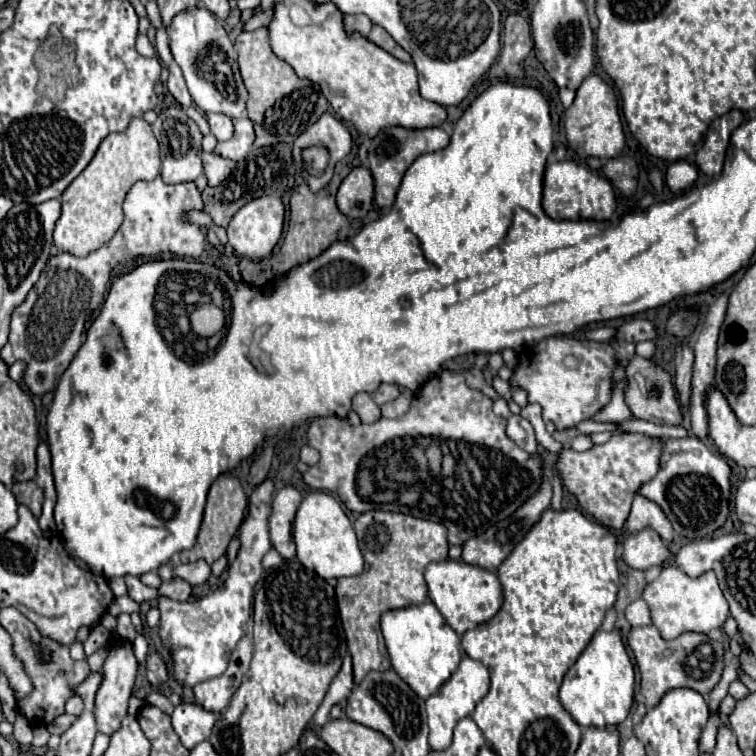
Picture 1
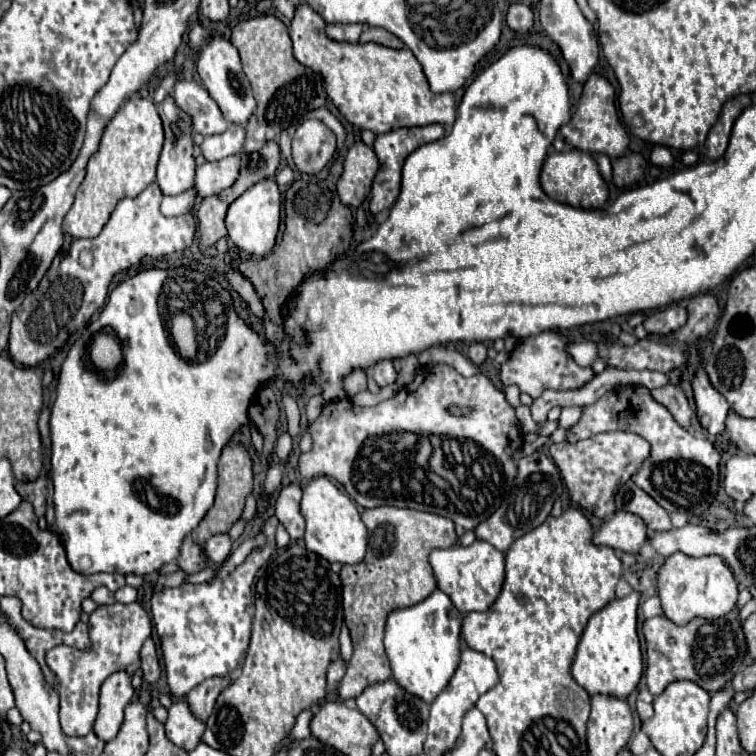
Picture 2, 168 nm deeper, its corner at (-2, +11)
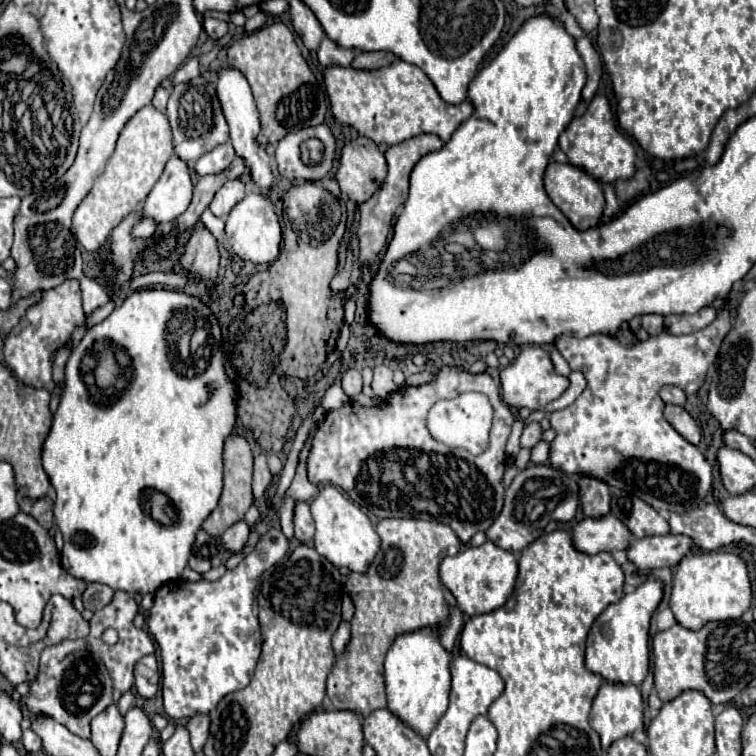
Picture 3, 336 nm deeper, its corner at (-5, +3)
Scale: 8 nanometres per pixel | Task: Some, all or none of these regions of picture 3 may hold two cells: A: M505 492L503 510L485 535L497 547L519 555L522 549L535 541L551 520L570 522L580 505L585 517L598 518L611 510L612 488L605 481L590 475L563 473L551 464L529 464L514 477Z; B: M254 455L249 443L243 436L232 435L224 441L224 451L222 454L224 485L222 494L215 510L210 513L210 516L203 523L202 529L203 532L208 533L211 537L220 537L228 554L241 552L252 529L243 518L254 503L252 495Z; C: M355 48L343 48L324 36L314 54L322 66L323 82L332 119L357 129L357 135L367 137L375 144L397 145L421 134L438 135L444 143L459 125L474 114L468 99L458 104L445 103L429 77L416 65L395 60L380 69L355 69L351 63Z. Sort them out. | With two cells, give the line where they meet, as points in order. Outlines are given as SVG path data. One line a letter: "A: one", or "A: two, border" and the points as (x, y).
A: two, border (578, 476), (578, 490), (579, 504)
B: two, border (243, 521), (235, 522), (219, 536)
C: two, border (350, 66), (330, 64), (323, 68)

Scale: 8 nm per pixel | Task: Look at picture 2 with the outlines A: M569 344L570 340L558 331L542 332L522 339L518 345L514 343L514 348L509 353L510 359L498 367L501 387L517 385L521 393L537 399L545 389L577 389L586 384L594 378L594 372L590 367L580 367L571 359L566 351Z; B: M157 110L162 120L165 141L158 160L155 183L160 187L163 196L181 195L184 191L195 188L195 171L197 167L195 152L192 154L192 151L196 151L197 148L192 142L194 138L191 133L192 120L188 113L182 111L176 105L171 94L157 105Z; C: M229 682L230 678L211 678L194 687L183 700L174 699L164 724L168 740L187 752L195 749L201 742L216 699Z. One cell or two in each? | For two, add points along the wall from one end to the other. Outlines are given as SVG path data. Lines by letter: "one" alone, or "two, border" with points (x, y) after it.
A: one
B: one
C: two, border (184, 698), (189, 710), (204, 724)

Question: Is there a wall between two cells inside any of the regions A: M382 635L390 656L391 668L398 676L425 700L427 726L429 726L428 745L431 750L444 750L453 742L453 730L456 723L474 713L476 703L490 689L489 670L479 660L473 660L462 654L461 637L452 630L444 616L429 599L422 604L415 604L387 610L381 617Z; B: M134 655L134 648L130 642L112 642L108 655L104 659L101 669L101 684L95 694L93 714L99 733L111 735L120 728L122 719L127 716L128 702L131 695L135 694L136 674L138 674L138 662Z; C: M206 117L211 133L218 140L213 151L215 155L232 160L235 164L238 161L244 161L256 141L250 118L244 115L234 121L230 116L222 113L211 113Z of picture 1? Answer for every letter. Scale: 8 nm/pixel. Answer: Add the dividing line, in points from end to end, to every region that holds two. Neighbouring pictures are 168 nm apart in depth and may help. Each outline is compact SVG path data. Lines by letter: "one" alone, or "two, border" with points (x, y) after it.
A: two, border (462, 654), (453, 672), (425, 701)
B: one
C: two, border (235, 121), (233, 134), (228, 139), (218, 141)

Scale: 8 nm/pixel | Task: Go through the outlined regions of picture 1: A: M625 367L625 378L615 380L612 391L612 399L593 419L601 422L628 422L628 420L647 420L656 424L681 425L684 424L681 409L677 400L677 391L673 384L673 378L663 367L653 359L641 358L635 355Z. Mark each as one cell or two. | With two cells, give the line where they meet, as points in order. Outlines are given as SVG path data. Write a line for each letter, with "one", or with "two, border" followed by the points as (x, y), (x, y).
A: two, border (625, 378), (624, 403), (635, 418)

